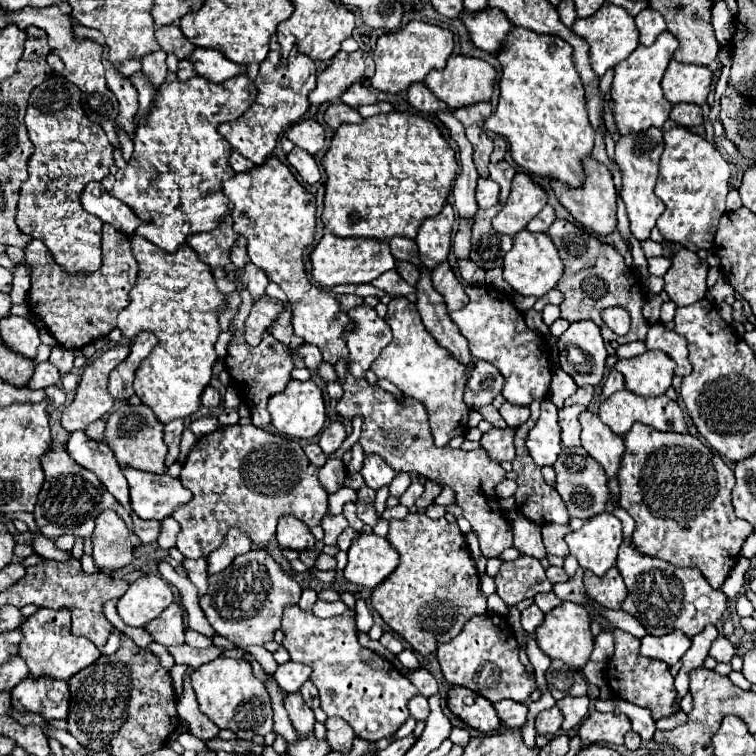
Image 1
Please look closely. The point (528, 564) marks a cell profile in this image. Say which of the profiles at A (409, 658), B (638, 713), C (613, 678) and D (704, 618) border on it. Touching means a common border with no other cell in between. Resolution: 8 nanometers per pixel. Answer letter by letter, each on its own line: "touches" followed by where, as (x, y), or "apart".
A: apart
B: apart
C: apart
D: apart

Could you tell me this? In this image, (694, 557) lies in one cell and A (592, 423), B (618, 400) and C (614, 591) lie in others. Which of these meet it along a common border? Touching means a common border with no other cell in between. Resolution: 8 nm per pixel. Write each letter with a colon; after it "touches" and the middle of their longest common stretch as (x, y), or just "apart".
A: touches (622, 456)
B: touches (652, 427)
C: apart

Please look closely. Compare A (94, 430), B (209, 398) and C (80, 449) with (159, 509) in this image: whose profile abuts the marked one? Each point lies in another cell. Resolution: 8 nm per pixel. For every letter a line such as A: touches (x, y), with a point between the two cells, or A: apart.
A: apart
B: apart
C: touches (128, 488)

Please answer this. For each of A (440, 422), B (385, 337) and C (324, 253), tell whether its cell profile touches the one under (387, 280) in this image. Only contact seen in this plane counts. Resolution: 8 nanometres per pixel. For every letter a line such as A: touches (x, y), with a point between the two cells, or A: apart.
A: touches (404, 296)
B: apart
C: touches (383, 273)

